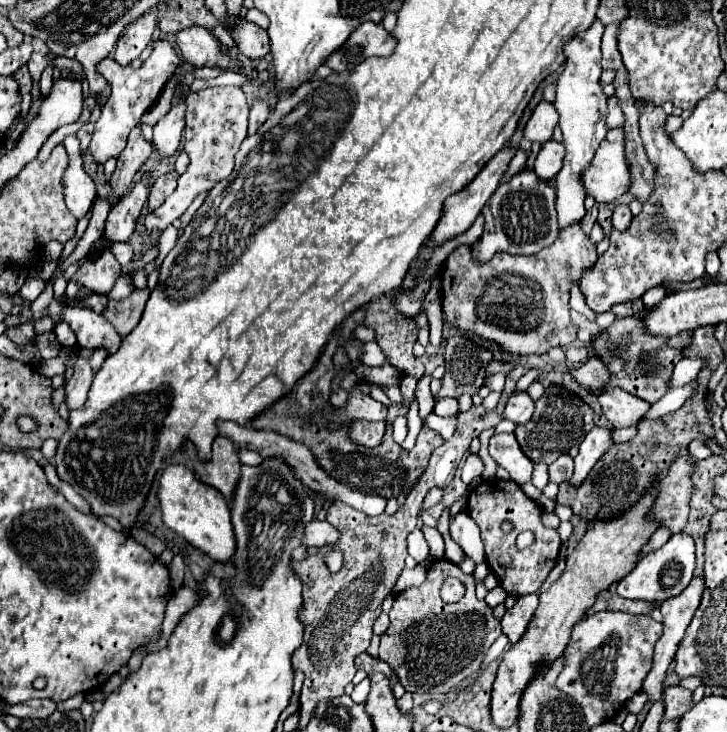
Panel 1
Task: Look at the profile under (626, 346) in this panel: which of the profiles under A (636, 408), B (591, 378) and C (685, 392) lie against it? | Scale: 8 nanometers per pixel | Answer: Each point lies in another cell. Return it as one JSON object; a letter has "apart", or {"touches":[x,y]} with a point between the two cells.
{"A":{"touches":[627,392]},"B":{"touches":[607,370]},"C":{"touches":[659,399]}}

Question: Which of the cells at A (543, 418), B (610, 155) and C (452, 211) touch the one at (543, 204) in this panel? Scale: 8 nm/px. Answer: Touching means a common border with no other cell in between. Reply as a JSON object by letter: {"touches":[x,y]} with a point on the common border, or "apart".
{"A":"apart","B":"apart","C":{"touches":[490,198]}}

